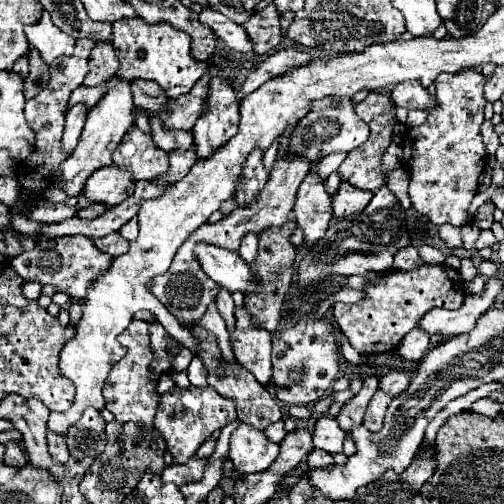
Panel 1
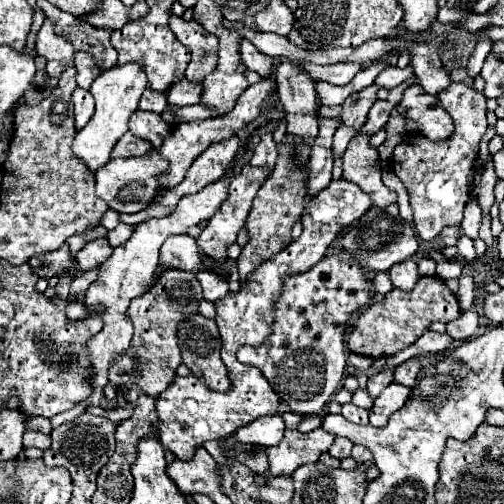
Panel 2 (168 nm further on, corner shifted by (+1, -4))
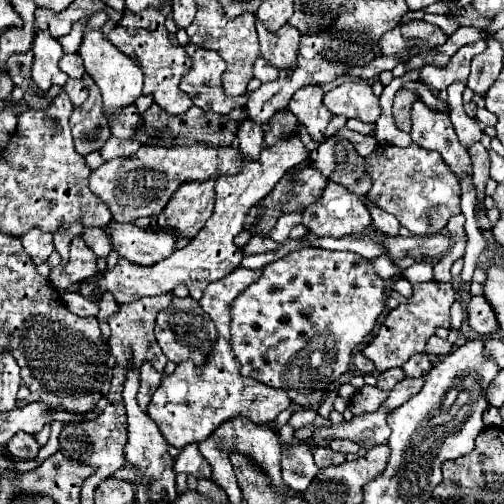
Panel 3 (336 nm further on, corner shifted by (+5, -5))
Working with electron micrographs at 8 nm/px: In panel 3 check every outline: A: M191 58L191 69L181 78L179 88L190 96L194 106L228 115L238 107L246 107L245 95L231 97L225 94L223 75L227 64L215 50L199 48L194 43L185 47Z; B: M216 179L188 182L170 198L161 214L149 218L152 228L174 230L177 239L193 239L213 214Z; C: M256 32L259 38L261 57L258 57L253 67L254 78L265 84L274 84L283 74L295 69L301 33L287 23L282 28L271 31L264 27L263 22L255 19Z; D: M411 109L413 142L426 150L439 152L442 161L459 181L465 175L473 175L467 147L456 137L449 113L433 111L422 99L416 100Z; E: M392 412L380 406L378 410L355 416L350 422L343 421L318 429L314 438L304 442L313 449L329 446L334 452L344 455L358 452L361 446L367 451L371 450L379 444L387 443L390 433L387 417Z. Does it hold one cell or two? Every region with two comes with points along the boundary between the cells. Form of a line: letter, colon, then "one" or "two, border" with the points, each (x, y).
A: one
B: one
C: two, border (261, 57), (264, 57), (282, 74)
D: one
E: two, border (329, 445), (334, 439), (347, 438), (353, 440), (360, 447)

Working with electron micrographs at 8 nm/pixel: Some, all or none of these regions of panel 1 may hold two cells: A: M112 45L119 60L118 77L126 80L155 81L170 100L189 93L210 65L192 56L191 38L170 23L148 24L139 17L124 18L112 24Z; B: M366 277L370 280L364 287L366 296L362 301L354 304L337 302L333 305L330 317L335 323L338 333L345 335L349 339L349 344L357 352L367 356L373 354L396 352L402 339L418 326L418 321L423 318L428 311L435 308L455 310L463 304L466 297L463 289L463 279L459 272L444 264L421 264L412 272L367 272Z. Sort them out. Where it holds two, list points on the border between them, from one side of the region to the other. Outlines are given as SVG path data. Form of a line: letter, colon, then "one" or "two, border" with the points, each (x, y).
A: one
B: one

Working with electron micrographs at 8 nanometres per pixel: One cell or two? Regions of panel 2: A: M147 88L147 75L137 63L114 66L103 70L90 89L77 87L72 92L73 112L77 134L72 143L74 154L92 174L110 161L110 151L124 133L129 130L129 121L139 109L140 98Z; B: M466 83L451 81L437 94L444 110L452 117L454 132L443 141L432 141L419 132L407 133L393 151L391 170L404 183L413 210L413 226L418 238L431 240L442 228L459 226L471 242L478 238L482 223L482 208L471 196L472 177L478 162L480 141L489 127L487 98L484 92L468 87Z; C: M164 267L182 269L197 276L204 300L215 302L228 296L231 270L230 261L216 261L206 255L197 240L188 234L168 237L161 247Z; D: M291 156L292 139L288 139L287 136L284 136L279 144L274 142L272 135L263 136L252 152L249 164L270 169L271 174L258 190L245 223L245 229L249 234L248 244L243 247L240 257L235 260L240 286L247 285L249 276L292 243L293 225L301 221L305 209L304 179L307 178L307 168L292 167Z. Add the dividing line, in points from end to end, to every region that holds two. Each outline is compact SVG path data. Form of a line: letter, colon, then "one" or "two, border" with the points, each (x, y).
A: two, border (89, 90), (94, 99), (93, 113), (85, 125), (77, 131)
B: two, border (471, 196), (464, 206), (459, 225)
C: two, border (196, 275), (202, 269), (209, 269), (227, 282)
D: two, border (278, 144), (277, 158), (272, 171)

